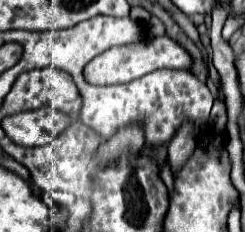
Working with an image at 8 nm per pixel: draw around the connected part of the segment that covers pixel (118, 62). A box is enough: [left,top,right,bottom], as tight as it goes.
[84,44,194,84]

